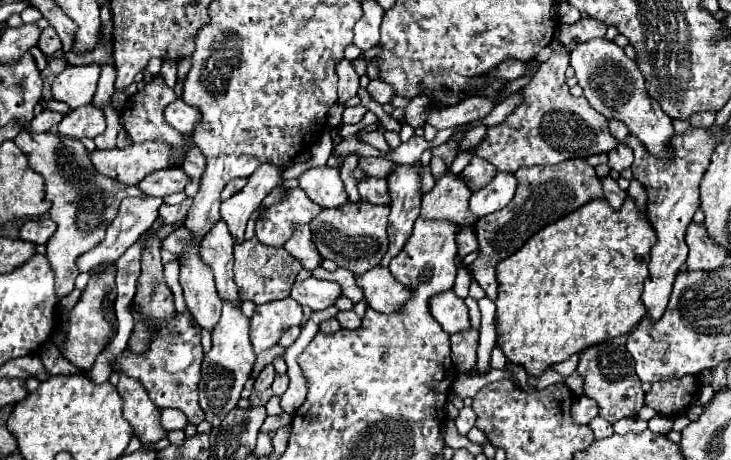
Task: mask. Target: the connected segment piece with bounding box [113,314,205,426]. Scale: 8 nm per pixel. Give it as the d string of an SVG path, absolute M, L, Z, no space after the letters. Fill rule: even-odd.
M177 314L173 320L163 322L147 354L135 356L129 350L123 350L123 354L113 364L113 370L123 370L127 376L141 380L157 408L177 408L189 418L191 424L199 426L205 420L205 412L199 408L197 394L197 384L201 380L201 358L201 340L197 328L191 324L191 316Z

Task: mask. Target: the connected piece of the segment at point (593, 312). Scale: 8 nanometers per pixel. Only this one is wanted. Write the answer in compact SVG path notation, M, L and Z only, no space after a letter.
M631 196L625 198L621 210L613 210L605 200L591 200L531 236L519 252L497 264L497 342L507 360L521 364L531 376L541 376L547 366L567 360L585 346L627 334L645 314L641 288L649 276L647 266L655 240L647 212L637 208Z

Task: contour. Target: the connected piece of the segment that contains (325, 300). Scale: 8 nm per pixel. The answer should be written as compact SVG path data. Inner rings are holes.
M307 278L303 282L295 282L291 288L291 298L297 300L301 306L309 306L311 310L325 310L335 304L337 296L341 294L341 286L329 280Z

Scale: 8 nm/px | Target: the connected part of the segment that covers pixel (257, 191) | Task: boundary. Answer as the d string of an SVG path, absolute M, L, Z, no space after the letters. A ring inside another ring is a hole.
M261 164L249 178L247 186L221 204L221 218L227 222L233 238L243 236L251 214L259 208L263 198L275 186L281 184L283 184L283 168L275 168L273 164Z

